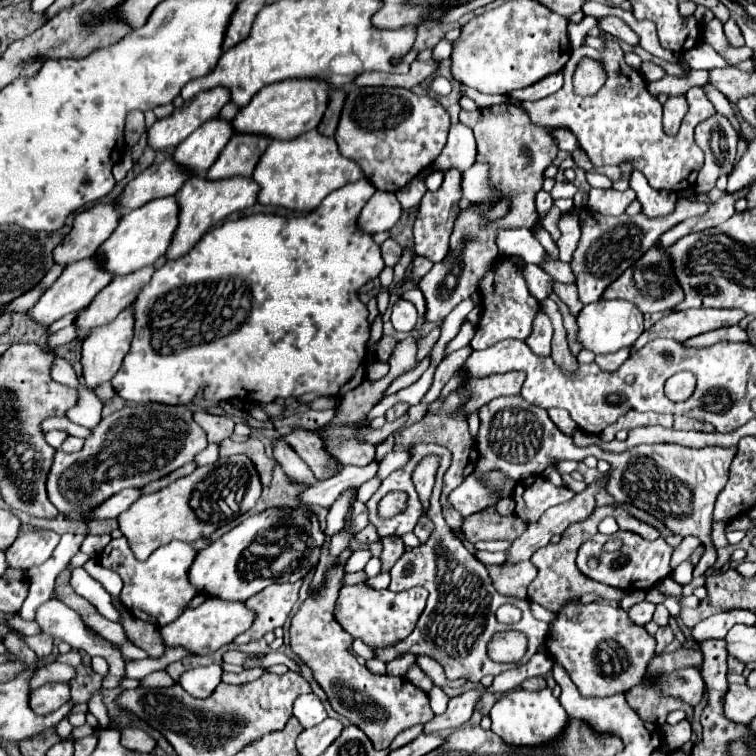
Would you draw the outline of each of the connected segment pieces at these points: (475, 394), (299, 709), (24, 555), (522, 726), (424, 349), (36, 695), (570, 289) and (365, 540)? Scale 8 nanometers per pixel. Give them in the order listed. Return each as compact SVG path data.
M505 372L505 374L493 374L487 378L463 378L461 386L469 388L471 400L463 406L463 414L471 414L473 410L485 406L497 396L517 396L521 394L521 386L525 382L523 372Z
M303 694L303 698L295 700L293 716L301 722L303 728L313 728L327 718L327 712L315 694Z
M37 530L27 532L15 540L15 546L7 550L7 562L11 568L29 570L33 566L43 564L55 550L59 542L59 534L53 530Z
M515 688L511 692L505 692L495 702L489 716L493 720L491 730L495 734L499 734L505 742L525 744L525 746L535 746L535 744L555 738L563 730L563 724L567 724L567 720L569 720L567 712L559 704L559 700L553 696L551 688L543 688L543 690L535 690L535 692L529 692L525 688Z
M435 326L425 338L421 338L421 340L417 340L417 366L421 364L421 360L431 352L431 348L433 348L433 344L437 342L437 338L439 338L439 326Z
M47 682L41 688L31 692L31 708L37 714L49 714L51 710L57 710L69 698L71 696L69 696L67 682Z
M557 282L555 284L555 294L569 306L571 312L581 312L583 302L579 300L579 294L577 294L577 288L575 286L567 286L567 284Z
M373 524L365 526L363 530L359 530L359 532L355 534L355 538L357 538L357 542L361 542L361 544L371 544L371 542L377 542L377 540L379 540Z

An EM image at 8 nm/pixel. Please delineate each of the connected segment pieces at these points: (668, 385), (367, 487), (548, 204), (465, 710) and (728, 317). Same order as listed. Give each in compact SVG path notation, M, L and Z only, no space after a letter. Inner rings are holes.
M677 372L665 382L665 394L671 400L687 400L695 390L695 376L691 372Z
M373 476L371 480L367 480L361 488L359 488L359 494L357 494L357 500L361 500L361 502L367 502L373 494L375 494L375 490L381 486L381 480L377 478L377 476Z
M541 189L536 195L536 208L538 213L538 221L532 229L533 235L535 232L542 229L541 221L543 217L547 214L550 208L553 206L553 199L549 192L546 192L544 189Z
M471 690L471 692L465 692L463 696L451 698L447 712L441 714L441 716L435 716L433 720L429 720L423 726L423 732L439 732L439 730L463 726L465 722L469 722L471 714L473 714L473 708L477 704L477 698L479 698L477 690Z
M699 308L699 310L673 310L663 316L657 324L645 330L633 344L633 352L655 338L671 338L683 342L697 334L717 330L723 326L739 324L747 314L733 308Z

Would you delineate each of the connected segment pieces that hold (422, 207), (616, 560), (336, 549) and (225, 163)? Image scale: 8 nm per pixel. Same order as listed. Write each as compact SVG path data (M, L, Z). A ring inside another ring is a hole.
M445 170L443 172L443 184L437 192L427 192L419 204L419 214L413 226L413 238L415 238L415 252L419 256L429 258L431 262L441 262L449 254L449 236L455 224L455 218L459 216L459 200L461 200L461 170Z
M619 530L619 532L611 534L611 536L595 534L591 540L581 544L579 554L577 554L577 568L591 580L597 580L597 582L599 580L609 580L607 586L615 586L615 588L621 588L621 590L649 590L659 580L663 580L663 578L667 578L671 574L671 554L673 554L673 548L663 538L657 538L657 540L649 542L649 540L643 540L635 532ZM611 538L621 538L623 548L617 550L617 552L603 552L605 542L611 540ZM631 550L633 550L633 554L623 554L623 552L631 552ZM591 554L597 554L601 558L601 564L597 568L587 566L587 558Z
M341 530L341 534L331 540L331 546L329 546L329 548L331 548L331 554L333 554L333 556L341 554L343 548L349 546L349 542L351 542L351 540L349 540L349 532L347 532L347 530Z
M233 134L215 164L209 168L209 180L221 180L231 176L251 176L261 154L269 144L267 136L259 134Z

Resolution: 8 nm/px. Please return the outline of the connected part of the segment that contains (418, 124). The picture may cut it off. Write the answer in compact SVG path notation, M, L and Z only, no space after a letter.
M351 88L335 140L339 152L351 156L377 190L397 192L435 162L447 142L449 126L449 114L437 98L417 96L407 88Z

